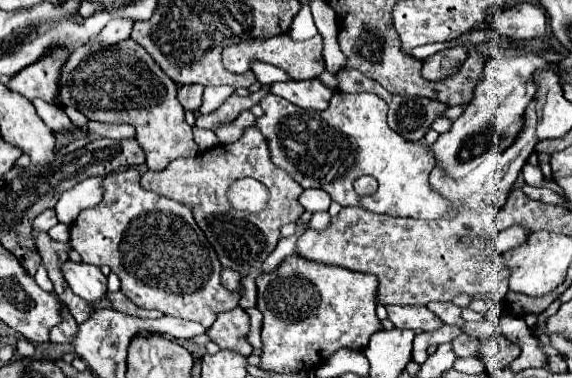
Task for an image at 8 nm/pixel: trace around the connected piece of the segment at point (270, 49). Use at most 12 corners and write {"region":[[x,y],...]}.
{"region":[[288,34],[224,48],[228,72],[250,60],[282,68],[294,80],[326,70],[320,34],[304,42]]}

